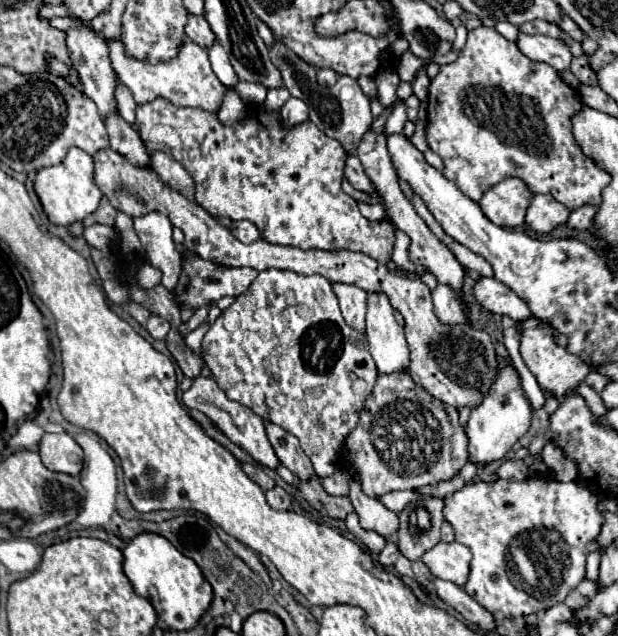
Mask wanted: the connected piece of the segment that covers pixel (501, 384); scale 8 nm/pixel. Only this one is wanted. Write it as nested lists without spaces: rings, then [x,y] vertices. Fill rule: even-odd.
[[[499,366],[495,384],[491,384],[491,392],[487,392],[481,404],[471,410],[465,428],[469,438],[469,458],[479,466],[503,458],[513,448],[513,444],[527,432],[529,424],[531,424],[531,406],[523,392],[519,372],[513,366]]]

